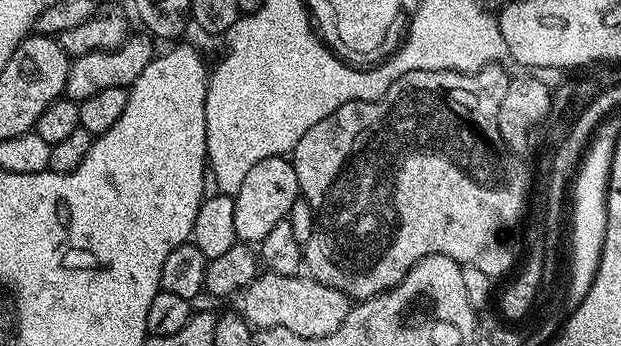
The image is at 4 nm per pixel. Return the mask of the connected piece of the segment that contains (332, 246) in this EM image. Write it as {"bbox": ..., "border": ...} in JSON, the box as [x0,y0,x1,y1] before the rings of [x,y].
{"bbox":[290,64,532,300],"border":[[[500,64],[484,66],[477,70],[475,74],[463,74],[457,70],[419,70],[418,72],[406,72],[406,76],[402,76],[398,80],[394,80],[394,84],[390,84],[390,88],[382,97],[377,98],[374,102],[347,102],[342,104],[342,108],[338,108],[334,112],[330,112],[330,116],[326,116],[326,120],[318,120],[318,124],[314,124],[314,128],[310,128],[310,132],[306,132],[306,136],[302,136],[302,140],[298,140],[298,144],[292,150],[290,161],[294,172],[298,172],[298,184],[300,185],[301,195],[306,199],[309,208],[312,210],[312,231],[310,232],[310,240],[303,243],[304,248],[304,266],[307,273],[314,280],[318,280],[322,284],[326,284],[330,288],[334,288],[338,292],[342,292],[350,300],[363,300],[365,298],[373,298],[375,294],[387,294],[390,288],[394,288],[406,276],[406,272],[410,272],[410,268],[414,268],[414,264],[418,264],[418,260],[422,260],[431,254],[441,254],[442,256],[450,256],[454,261],[459,262],[461,266],[473,266],[486,272],[492,279],[499,279],[499,274],[504,274],[512,266],[512,246],[508,243],[508,237],[512,234],[512,229],[520,222],[520,217],[524,214],[524,205],[528,202],[528,185],[532,182],[532,174],[528,171],[528,166],[524,163],[525,159],[521,155],[513,154],[511,150],[505,146],[500,139],[500,125],[498,125],[498,108],[502,108],[502,96],[506,96],[506,88],[510,81],[510,74],[504,71],[505,67]]]}

